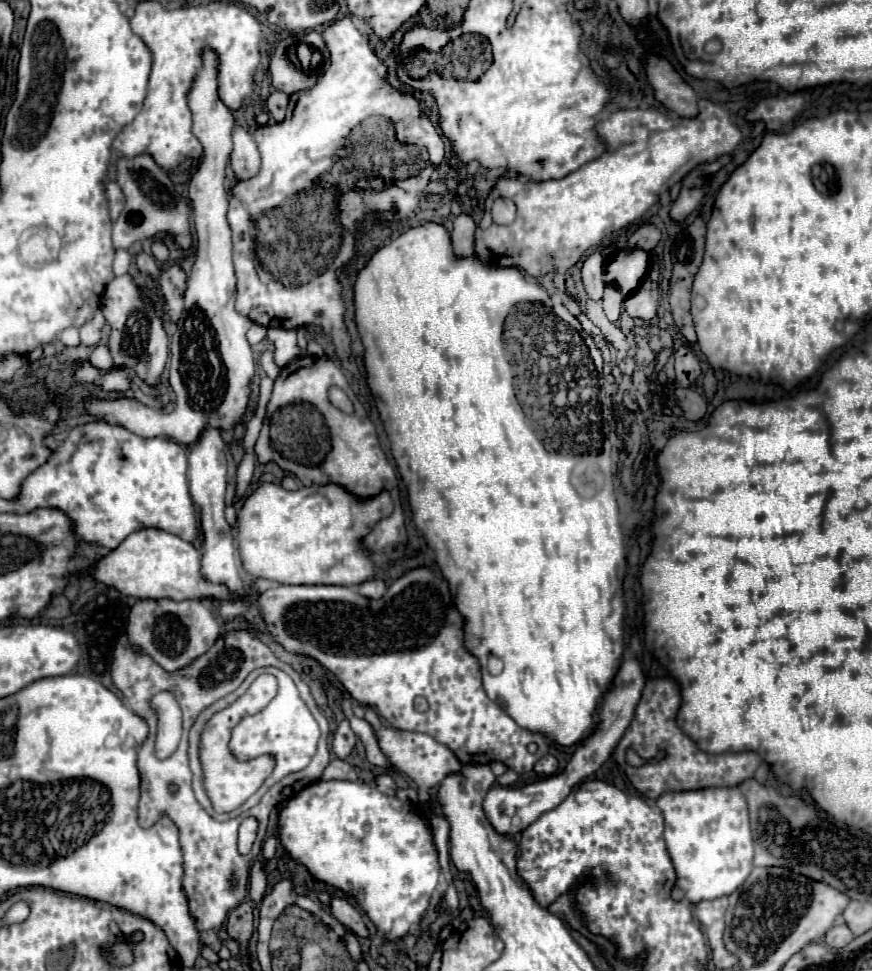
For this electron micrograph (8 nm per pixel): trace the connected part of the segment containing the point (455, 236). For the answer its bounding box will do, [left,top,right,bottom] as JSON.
[451,215,475,259]

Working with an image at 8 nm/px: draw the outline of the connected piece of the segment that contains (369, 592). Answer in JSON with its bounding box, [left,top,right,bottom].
[359,581,385,599]

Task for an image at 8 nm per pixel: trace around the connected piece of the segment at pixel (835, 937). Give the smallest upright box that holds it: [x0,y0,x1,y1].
[825,923,853,949]

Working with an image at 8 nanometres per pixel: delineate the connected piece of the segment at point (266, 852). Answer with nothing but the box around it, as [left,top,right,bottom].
[262,834,279,863]

